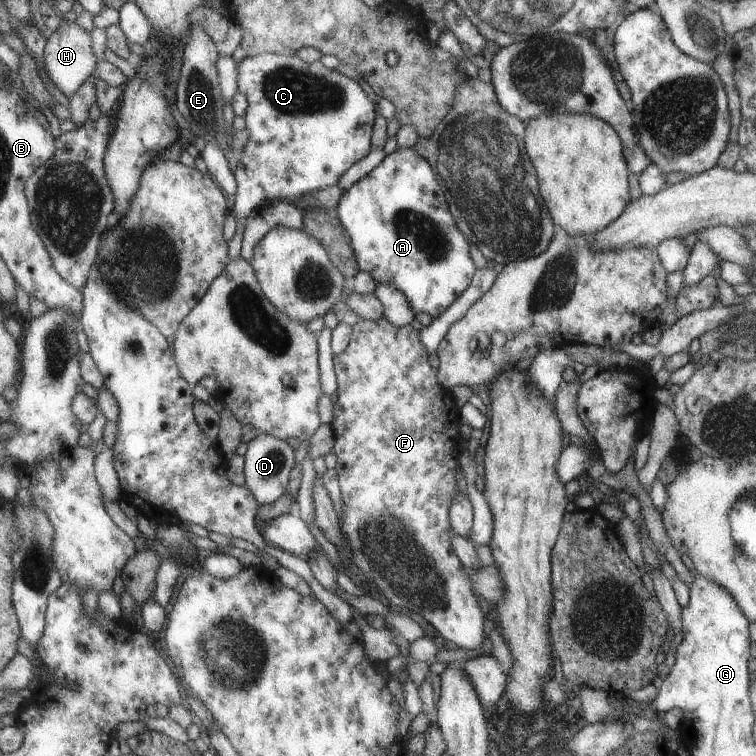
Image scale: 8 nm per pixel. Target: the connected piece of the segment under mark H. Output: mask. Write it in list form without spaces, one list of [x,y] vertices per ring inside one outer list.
[[[71,15],[61,16],[62,22],[51,32],[46,46],[45,68],[52,84],[69,98],[85,81],[95,74],[98,60],[91,51],[89,31],[83,30]]]

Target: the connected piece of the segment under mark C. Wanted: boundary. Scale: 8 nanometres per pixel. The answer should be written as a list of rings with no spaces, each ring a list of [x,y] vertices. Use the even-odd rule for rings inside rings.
[[[262,53],[245,57],[236,69],[236,91],[245,96],[247,107],[245,128],[249,131],[247,143],[239,154],[234,180],[236,181],[234,206],[231,213],[236,221],[231,246],[227,254],[231,260],[240,257],[245,218],[249,212],[265,202],[292,201],[304,193],[311,193],[326,186],[335,185],[339,178],[357,161],[363,159],[371,150],[371,126],[375,121],[375,106],[359,88],[356,80],[337,74],[319,61],[307,63],[296,55],[287,57]]]

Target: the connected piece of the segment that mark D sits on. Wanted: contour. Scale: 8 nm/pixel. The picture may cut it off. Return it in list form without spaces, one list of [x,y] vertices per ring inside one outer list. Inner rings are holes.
[[[257,432],[246,444],[243,454],[244,487],[251,491],[260,505],[269,504],[286,492],[290,470],[295,464],[293,449],[283,439]]]

